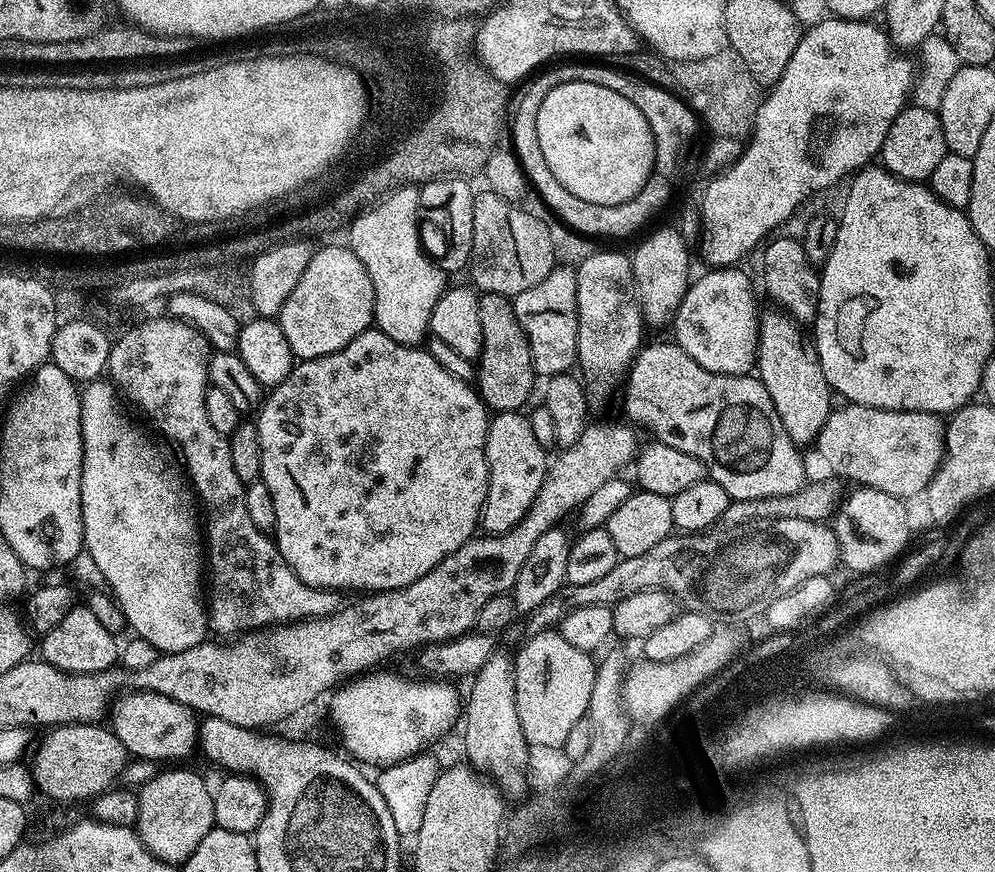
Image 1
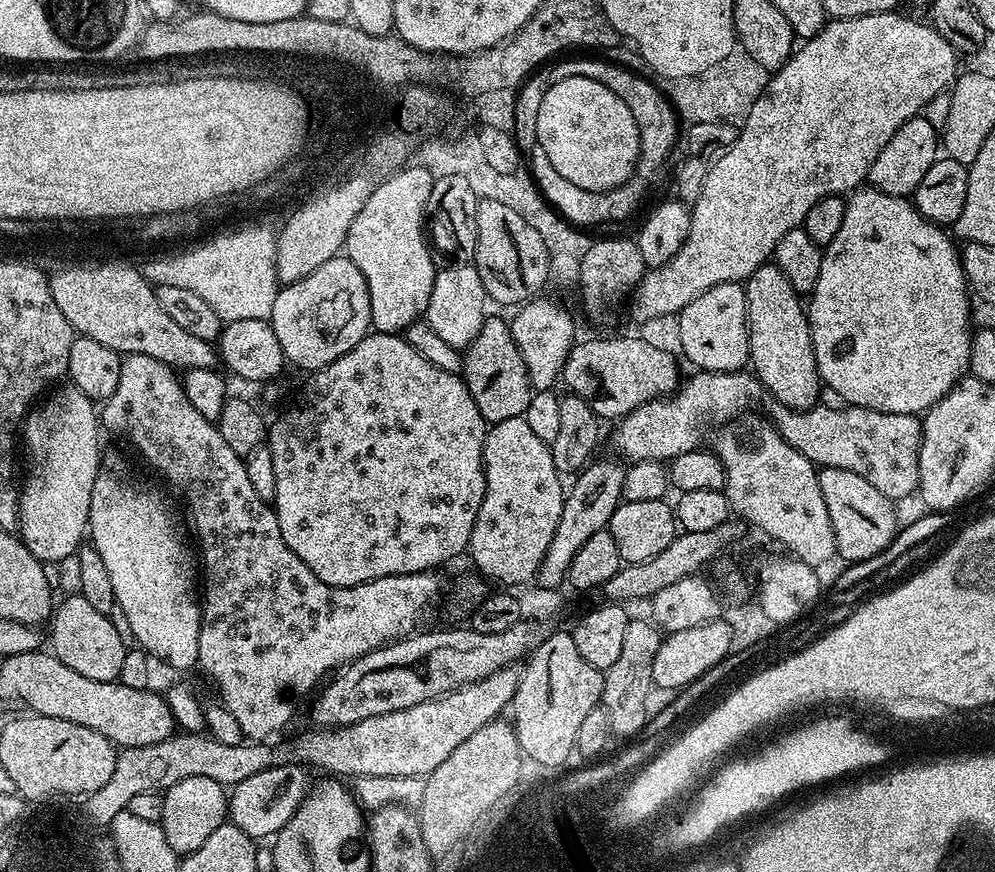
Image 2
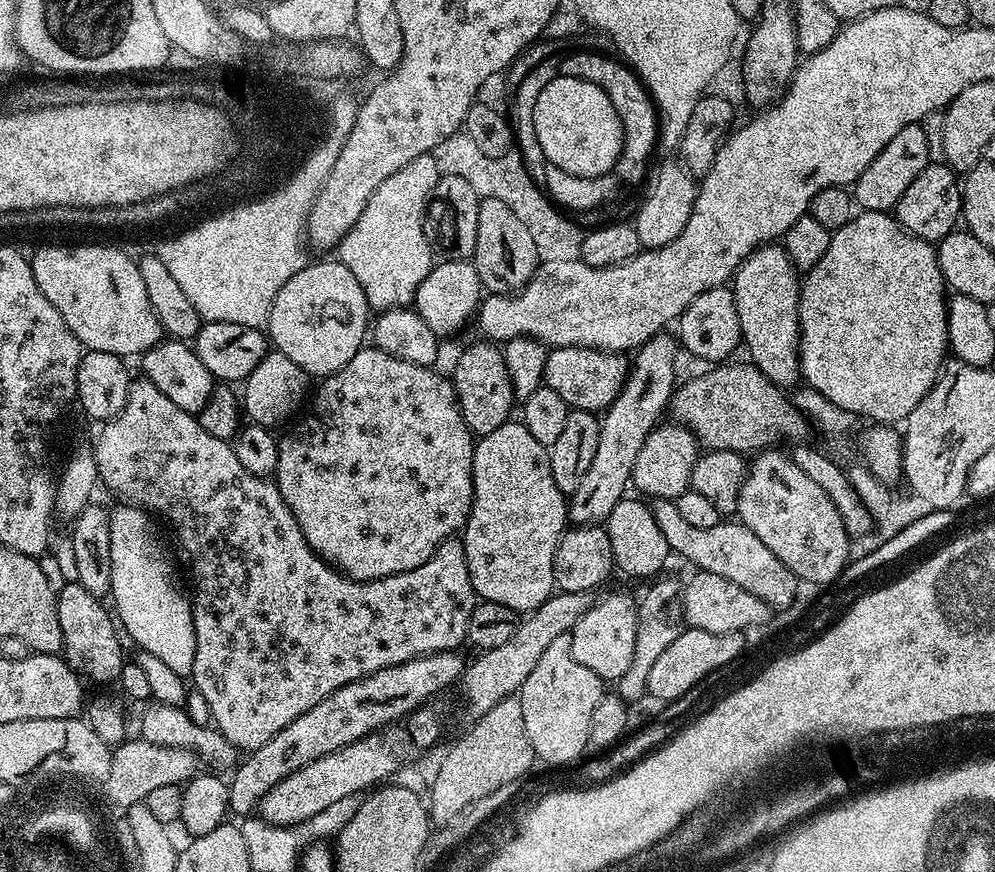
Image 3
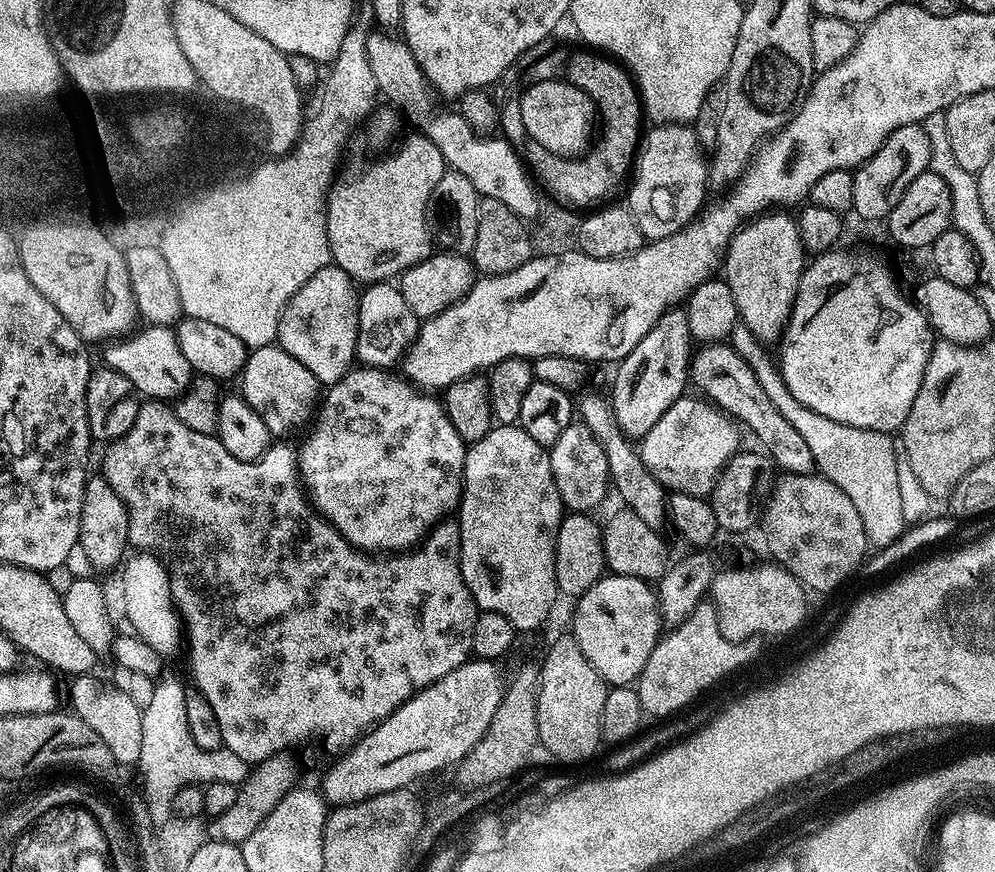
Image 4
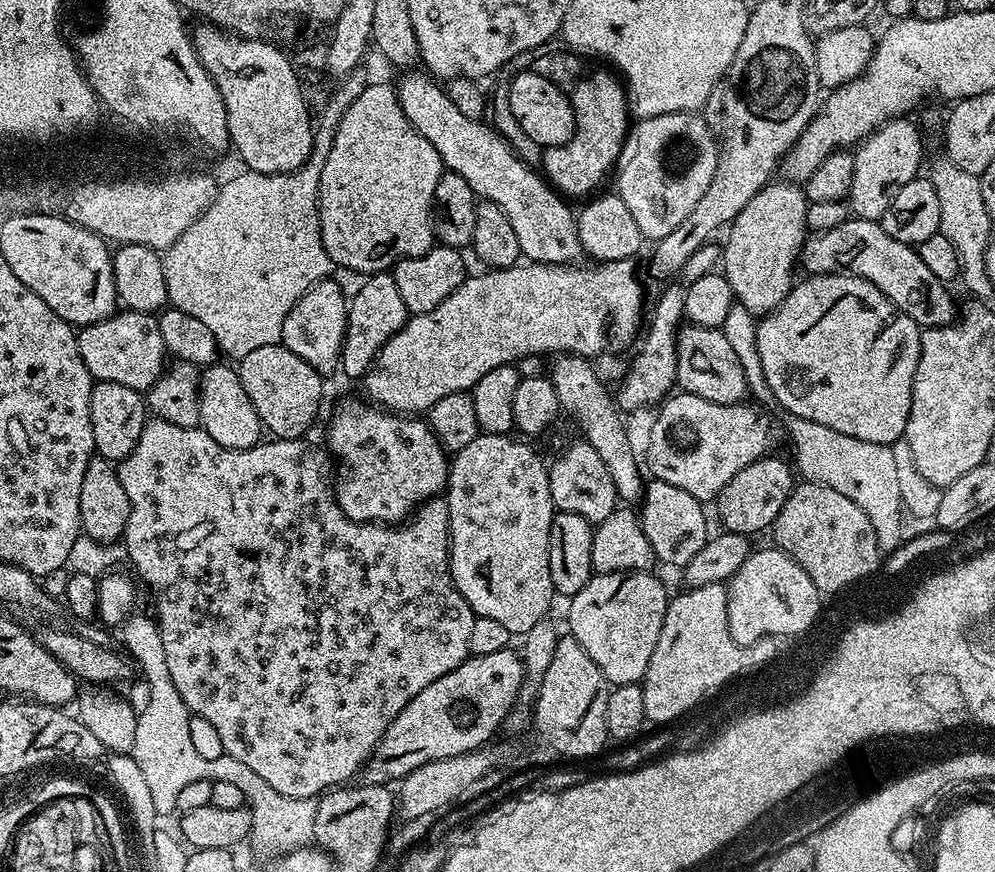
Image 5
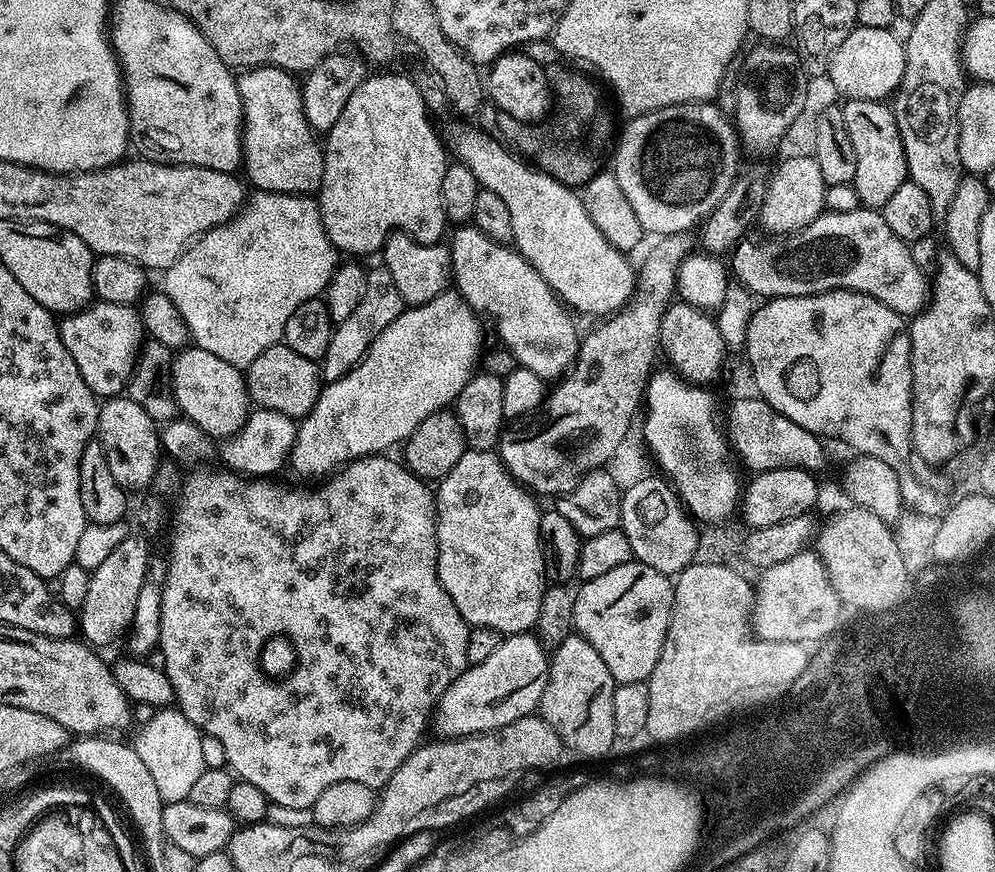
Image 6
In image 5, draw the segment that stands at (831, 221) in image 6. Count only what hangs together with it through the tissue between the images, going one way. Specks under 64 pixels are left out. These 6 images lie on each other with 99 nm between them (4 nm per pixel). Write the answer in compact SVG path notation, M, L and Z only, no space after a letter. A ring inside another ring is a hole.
M849 218L842 222L842 226L834 226L834 230L809 235L802 249L802 268L814 276L826 276L840 269L866 278L921 329L950 324L958 315L958 304L948 293L949 285L930 274L919 251L911 244L898 242L898 238L890 238L890 234L886 234L881 224L874 220ZM836 264L840 268L836 268Z

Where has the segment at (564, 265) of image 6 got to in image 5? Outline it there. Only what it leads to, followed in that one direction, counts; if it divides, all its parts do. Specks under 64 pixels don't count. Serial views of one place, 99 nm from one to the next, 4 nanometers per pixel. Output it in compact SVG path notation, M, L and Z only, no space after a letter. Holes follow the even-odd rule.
M405 71L400 84L395 85L402 114L406 114L406 118L410 118L410 126L414 126L414 130L418 130L418 134L438 150L445 169L462 174L480 200L494 202L504 211L506 218L510 218L510 226L514 226L520 254L525 261L534 264L579 261L582 251L573 210L571 212L563 204L565 201L508 149L511 148L509 141L495 127L487 128L484 120L466 118L466 114L450 102L447 91L427 71L416 71Z

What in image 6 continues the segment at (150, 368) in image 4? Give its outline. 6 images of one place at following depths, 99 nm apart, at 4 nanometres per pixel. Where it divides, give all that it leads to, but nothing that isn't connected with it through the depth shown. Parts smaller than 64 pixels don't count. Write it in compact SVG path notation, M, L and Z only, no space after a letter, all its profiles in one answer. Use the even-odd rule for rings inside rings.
M101 300L65 315L59 325L62 342L66 350L70 350L70 358L74 358L82 374L82 382L90 386L97 398L121 395L127 389L146 340L139 311L130 304Z

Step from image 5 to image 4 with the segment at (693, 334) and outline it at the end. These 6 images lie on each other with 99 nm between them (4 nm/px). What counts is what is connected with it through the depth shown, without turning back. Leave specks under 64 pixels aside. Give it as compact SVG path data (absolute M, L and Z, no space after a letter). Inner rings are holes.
M731 343L705 344L692 357L690 380L701 388L703 395L721 412L744 424L756 435L756 440L769 460L781 473L794 476L811 476L817 471L814 457L805 439L794 430L758 384L755 372L732 348Z

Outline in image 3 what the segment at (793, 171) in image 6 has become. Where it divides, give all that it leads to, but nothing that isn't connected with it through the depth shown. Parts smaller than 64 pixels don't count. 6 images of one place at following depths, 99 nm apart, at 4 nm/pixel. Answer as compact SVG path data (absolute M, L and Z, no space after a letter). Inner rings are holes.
M773 242L762 248L755 248L738 266L736 275L730 281L732 297L738 306L738 322L743 347L748 347L747 359L755 364L770 382L780 389L792 390L801 383L800 374L800 285L801 277L792 264L788 252L779 243Z

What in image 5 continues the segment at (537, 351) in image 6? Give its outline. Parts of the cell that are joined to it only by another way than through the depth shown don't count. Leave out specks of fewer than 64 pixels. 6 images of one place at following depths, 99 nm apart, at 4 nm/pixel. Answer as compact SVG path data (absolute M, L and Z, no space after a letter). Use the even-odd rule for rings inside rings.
M560 354L555 357L550 371L550 379L554 390L558 390L558 402L565 413L568 412L580 423L583 439L588 441L602 462L606 462L606 470L610 470L610 478L614 478L614 490L617 497L624 502L639 501L644 495L645 477L640 477L642 464L636 461L636 452L632 449L632 440L628 437L628 428L624 425L621 409L617 401L608 393L606 385L600 381L598 373L592 369L593 361L582 356Z

